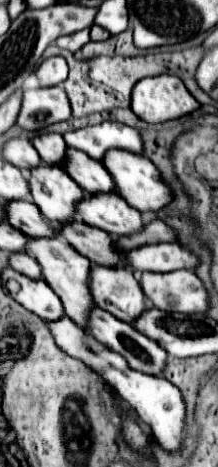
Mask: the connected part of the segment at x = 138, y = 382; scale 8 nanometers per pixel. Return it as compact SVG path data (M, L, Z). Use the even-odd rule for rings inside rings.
M63 316L55 322L47 322L47 328L51 330L55 344L59 348L63 348L63 352L85 362L91 370L95 370L117 392L117 396L135 410L135 414L151 428L155 440L163 448L177 450L181 446L185 404L183 404L181 392L171 382L167 382L165 378L151 378L151 374L139 374L137 370L131 370L127 366L127 362L123 362L123 358L119 358L119 354L115 354L113 350L107 350L107 346L103 346L101 342L95 342L93 336L83 334L83 330L79 330L79 326L75 326L75 322L71 322L71 318L67 318L67 316Z

